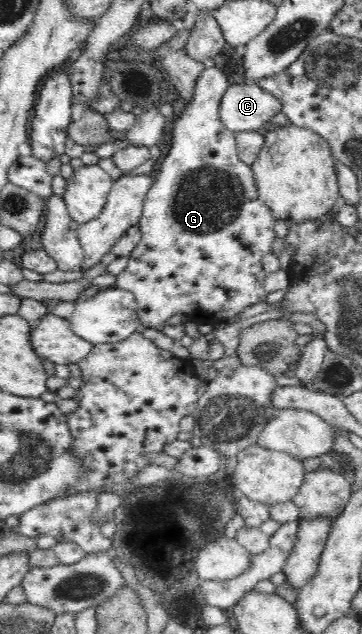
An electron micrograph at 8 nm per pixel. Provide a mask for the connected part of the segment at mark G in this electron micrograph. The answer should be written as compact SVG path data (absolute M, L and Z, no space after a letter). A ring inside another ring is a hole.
M207 65L202 71L202 75L199 77L196 87L194 87L194 96L192 96L190 106L185 108L179 118L173 122L171 147L165 158L163 158L161 169L156 176L156 180L154 180L154 184L148 190L146 200L144 200L142 216L139 222L142 238L138 246L130 253L127 267L117 276L118 279L114 288L126 290L128 293L134 294L137 303L137 316L140 323L146 328L162 331L166 321L177 314L186 316L189 322L196 323L196 325L205 323L214 326L237 316L242 310L248 309L248 306L255 306L256 304L265 302L269 294L264 289L267 273L262 268L262 258L265 254L270 253L272 246L274 246L274 240L277 237L274 231L276 219L272 215L272 210L258 196L252 167L240 160L235 134L222 124L219 115L220 99L229 87L228 83L226 72L222 68L216 67L216 65Z

